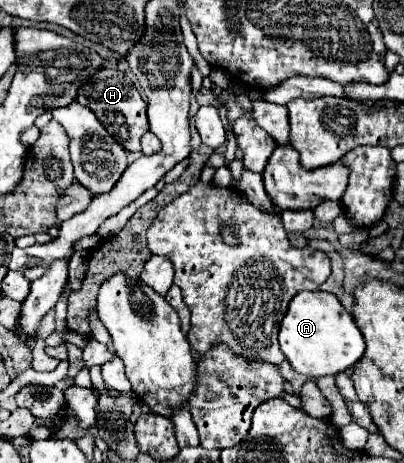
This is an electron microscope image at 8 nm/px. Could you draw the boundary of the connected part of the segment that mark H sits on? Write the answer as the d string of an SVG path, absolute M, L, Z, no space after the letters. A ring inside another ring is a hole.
M103 67L103 71L97 71L81 89L77 95L77 101L85 107L89 107L97 119L103 123L103 127L113 135L113 139L133 155L141 155L141 143L139 139L149 131L147 127L147 103L143 101L139 89L133 85L135 77L123 73L117 67Z

